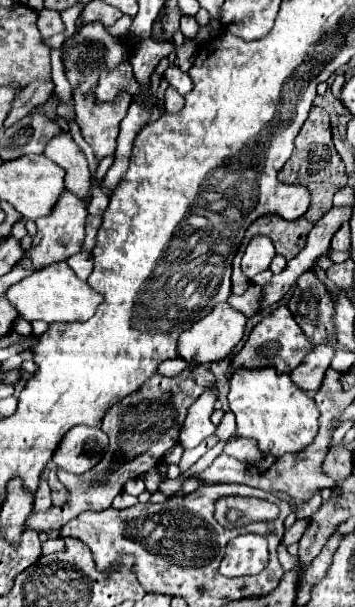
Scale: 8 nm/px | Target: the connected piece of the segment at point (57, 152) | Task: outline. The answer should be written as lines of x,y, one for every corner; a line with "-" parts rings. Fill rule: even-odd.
61,132
59,136
55,136
55,140
51,140
51,144
47,144
45,156
67,172
67,176
65,176
67,190
73,192
77,198
81,198
89,206
89,198
91,198
89,170
87,170
85,154
73,142
71,134

